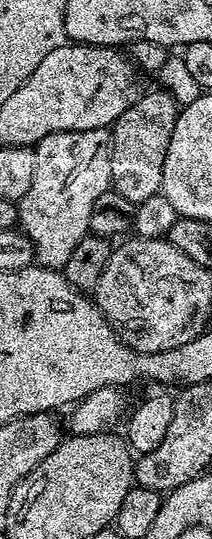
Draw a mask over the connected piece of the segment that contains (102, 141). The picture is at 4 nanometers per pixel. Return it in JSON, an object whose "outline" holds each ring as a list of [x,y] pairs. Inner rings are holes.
{"outline":[[[105,128],[58,132],[41,138],[34,145],[37,167],[33,173],[33,186],[19,199],[18,227],[35,247],[35,260],[44,268],[62,270],[69,262],[69,254],[77,242],[90,233],[89,218],[93,214],[93,202],[111,188],[111,132]]]}

